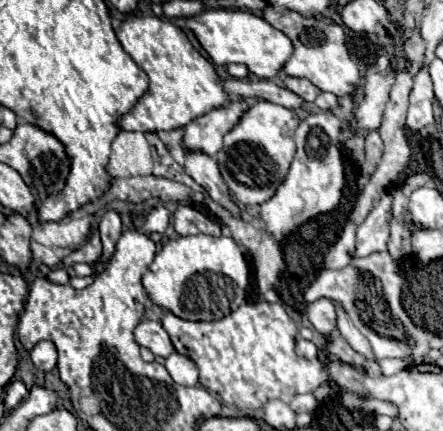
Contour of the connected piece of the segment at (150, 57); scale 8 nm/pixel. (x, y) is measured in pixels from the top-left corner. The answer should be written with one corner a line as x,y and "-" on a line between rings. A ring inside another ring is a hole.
128,16
116,30
116,36
122,48
150,78
148,92
122,118
122,130
160,132
184,128
190,120
210,112
212,108
222,108
228,102
228,94
224,92
214,66
194,50
192,42
176,24
160,20
158,16

